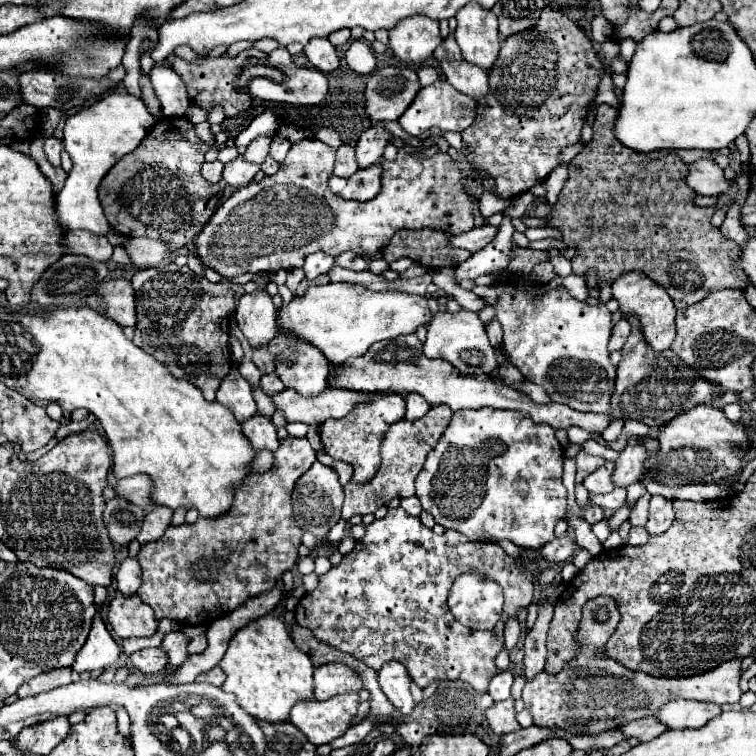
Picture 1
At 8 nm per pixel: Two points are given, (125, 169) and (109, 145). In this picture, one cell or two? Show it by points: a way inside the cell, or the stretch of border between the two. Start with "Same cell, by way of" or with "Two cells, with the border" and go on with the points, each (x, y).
Two cells, with the border (100, 200), (98, 188), (103, 177), (107, 175), (117, 161), (135, 151), (149, 133)

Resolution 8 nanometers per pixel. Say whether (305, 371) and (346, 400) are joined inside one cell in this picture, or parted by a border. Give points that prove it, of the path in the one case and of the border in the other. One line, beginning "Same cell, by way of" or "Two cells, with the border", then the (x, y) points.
Two cells, with the border (286, 388), (294, 389), (295, 391), (297, 391), (297, 393), (300, 393), (305, 397), (310, 397), (320, 395), (328, 386)

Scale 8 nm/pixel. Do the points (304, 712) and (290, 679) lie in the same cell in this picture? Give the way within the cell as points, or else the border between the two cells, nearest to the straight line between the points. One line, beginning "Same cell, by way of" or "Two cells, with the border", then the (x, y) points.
Two cells, with the border (288, 722), (290, 712), (298, 702), (309, 702), (314, 700)

